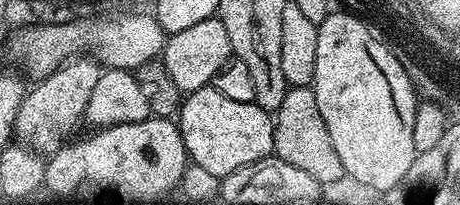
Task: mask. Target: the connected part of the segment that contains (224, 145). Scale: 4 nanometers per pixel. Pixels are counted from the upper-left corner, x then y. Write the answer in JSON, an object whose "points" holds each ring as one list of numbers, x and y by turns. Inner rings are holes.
{"points":[[210,86,190,93,182,101,177,113,177,135,190,163,201,166,201,170,216,178,268,159,275,151,272,113,261,110,253,102,233,102]]}

